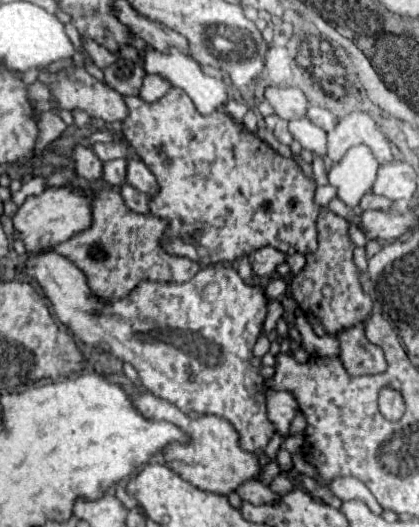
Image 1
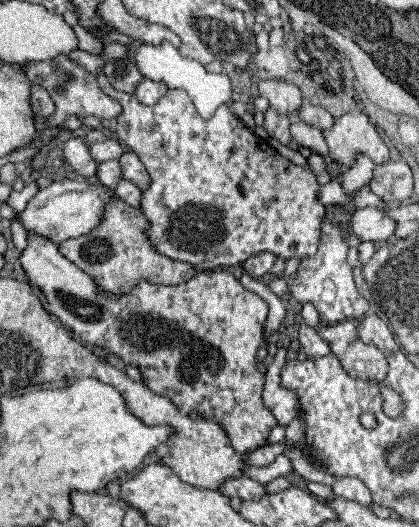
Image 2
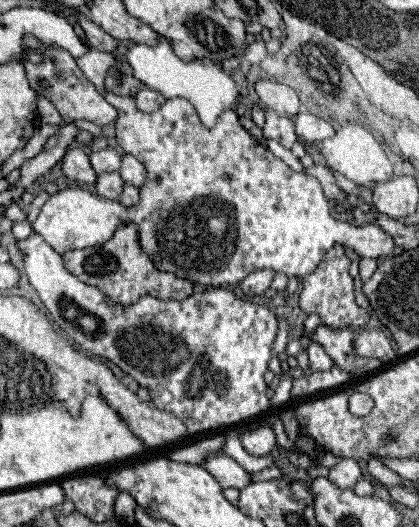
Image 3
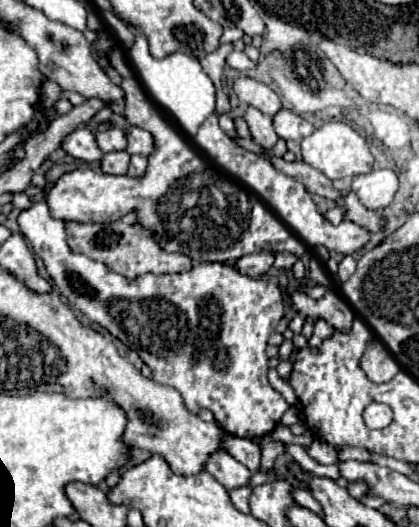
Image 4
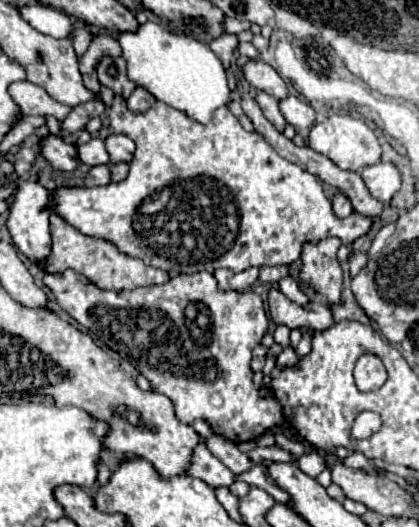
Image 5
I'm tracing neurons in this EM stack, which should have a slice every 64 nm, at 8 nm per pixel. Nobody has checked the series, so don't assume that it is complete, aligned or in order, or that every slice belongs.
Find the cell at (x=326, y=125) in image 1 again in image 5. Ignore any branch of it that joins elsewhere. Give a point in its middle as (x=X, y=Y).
(x=300, y=115)

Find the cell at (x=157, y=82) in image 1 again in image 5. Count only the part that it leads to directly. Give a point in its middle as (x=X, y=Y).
(x=140, y=102)

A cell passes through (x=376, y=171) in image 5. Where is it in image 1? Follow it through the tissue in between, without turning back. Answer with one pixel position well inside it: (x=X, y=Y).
(x=396, y=181)

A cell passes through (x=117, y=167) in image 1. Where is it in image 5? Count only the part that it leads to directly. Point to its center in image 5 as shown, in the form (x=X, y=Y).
(x=100, y=176)

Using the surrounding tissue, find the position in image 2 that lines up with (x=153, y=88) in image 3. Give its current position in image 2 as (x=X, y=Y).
(x=151, y=82)

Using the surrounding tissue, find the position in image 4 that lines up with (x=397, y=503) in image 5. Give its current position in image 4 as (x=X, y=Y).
(x=406, y=495)

